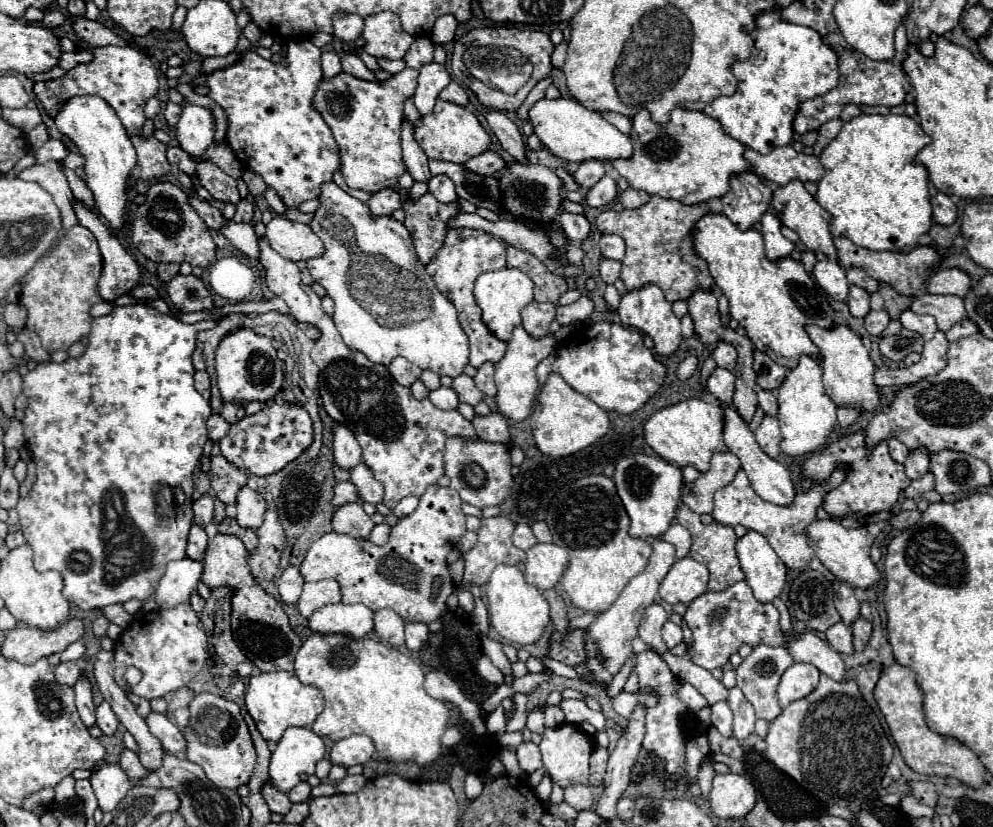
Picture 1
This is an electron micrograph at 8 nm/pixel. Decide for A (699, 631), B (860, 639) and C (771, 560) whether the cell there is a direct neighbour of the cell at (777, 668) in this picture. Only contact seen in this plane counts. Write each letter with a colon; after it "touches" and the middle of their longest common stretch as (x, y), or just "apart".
A: touches (769, 645)
B: apart
C: apart

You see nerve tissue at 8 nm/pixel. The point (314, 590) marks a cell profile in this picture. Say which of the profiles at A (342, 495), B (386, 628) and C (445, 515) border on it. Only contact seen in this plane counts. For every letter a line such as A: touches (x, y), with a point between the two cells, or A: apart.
A: apart
B: apart
C: touches (330, 578)

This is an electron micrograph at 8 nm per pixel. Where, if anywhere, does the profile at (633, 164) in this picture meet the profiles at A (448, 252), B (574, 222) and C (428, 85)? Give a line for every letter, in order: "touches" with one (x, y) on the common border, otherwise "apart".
A: apart
B: apart
C: apart

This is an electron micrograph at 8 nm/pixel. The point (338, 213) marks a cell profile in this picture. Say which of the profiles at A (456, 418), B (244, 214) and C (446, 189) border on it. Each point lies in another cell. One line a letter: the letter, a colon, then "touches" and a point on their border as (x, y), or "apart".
A: touches (354, 349)
B: apart
C: apart

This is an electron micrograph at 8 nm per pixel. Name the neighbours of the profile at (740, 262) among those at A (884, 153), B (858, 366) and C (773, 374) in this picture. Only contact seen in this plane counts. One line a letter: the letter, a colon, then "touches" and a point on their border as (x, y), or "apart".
A: apart
B: touches (810, 337)
C: touches (771, 358)

